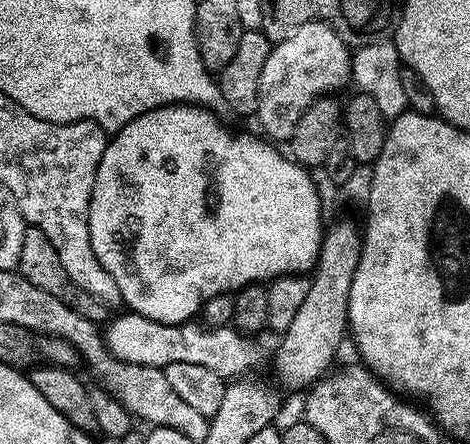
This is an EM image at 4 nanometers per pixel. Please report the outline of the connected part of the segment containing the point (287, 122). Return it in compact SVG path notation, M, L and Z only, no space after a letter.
M306 22L283 42L274 43L261 71L257 119L272 143L286 143L293 136L295 122L318 98L334 95L350 83L352 51L343 37L327 22Z

